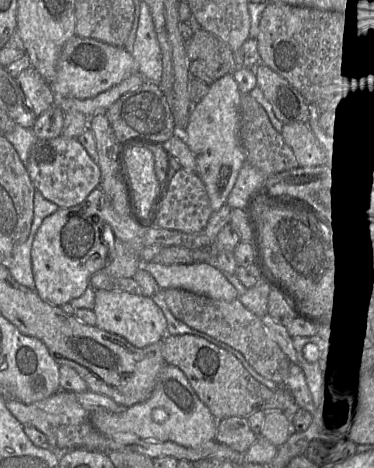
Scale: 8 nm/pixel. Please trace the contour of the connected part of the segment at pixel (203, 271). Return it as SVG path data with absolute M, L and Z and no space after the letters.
M193 261L191 264L177 265L144 262L141 268L153 276L162 290L183 289L227 302L239 298L239 293L225 274L206 262Z

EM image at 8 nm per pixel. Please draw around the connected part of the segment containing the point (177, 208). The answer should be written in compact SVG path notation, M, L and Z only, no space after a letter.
M181 168L169 181L157 226L196 233L205 228L213 213L201 178L197 173Z

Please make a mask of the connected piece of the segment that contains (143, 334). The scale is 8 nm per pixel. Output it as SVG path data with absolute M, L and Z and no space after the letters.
M99 289L95 291L93 310L98 328L123 337L136 348L152 345L168 334L165 315L152 297Z

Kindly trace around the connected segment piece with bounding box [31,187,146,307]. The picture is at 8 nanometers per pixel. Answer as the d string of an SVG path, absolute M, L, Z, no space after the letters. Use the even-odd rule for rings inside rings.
M100 187L75 206L58 208L39 226L31 247L32 274L39 297L54 306L62 306L80 297L90 287L91 276L116 256L117 247L142 249L143 232L128 216L115 212Z

